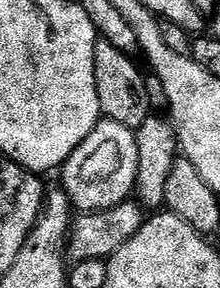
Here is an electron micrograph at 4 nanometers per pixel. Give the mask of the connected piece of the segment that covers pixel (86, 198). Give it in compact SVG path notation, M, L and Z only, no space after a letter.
M100 119L99 125L73 150L61 169L61 187L79 212L96 212L112 208L128 199L135 191L138 150L135 133L121 122Z

